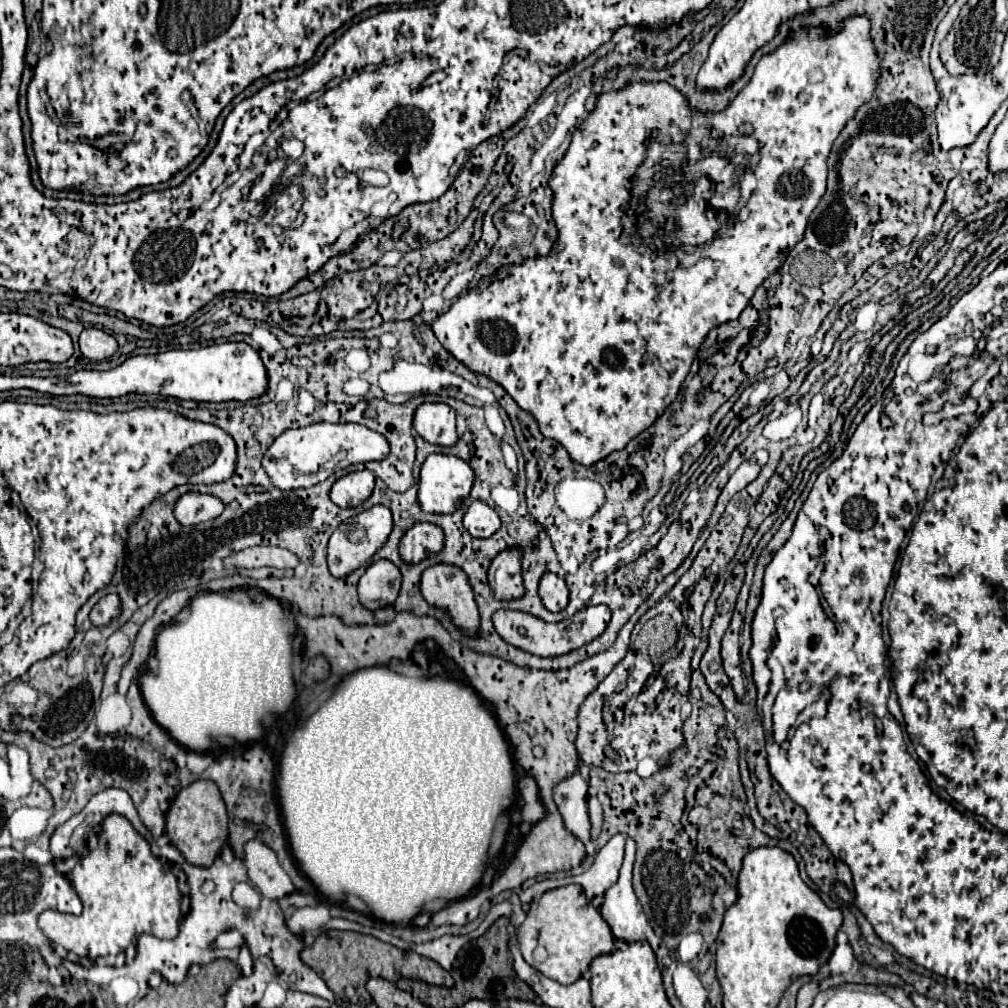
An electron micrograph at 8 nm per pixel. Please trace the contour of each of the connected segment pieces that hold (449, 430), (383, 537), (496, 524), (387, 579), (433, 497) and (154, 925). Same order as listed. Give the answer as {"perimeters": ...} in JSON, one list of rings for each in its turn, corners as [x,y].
{"perimeters":[[[[420,404],[414,414],[414,430],[430,444],[452,446],[458,440],[456,412],[448,404]]],[[[372,506],[370,510],[364,510],[348,520],[344,520],[336,532],[330,536],[328,542],[328,568],[334,578],[344,578],[362,564],[366,564],[374,552],[388,540],[388,534],[392,532],[392,514],[386,506]]],[[[472,502],[464,516],[464,528],[474,538],[490,538],[500,528],[500,518],[494,508],[490,508],[486,502]]],[[[390,560],[374,562],[358,582],[360,604],[368,610],[392,606],[400,592],[400,570]]],[[[432,454],[426,458],[420,480],[418,480],[418,504],[424,512],[434,512],[434,514],[452,514],[456,512],[462,502],[468,498],[470,488],[474,482],[474,472],[472,468],[456,456],[446,456],[446,454]]],[[[110,814],[102,822],[98,848],[81,859],[68,874],[68,880],[72,880],[84,904],[82,914],[70,916],[46,910],[38,918],[38,926],[50,942],[64,946],[76,956],[116,956],[140,934],[152,934],[156,938],[174,938],[178,934],[182,896],[176,878],[152,856],[148,842],[120,814]]]]}

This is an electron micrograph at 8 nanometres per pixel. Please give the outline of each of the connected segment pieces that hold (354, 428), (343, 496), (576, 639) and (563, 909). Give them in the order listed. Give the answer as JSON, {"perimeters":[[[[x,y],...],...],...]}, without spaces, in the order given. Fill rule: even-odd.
{"perimeters":[[[[310,424],[306,428],[282,432],[266,450],[262,466],[280,490],[296,490],[326,480],[334,470],[350,464],[384,460],[390,454],[388,440],[362,424]]],[[[360,470],[338,478],[332,486],[330,498],[340,508],[360,506],[374,490],[374,474],[370,470]]],[[[590,604],[582,610],[578,610],[572,618],[566,618],[558,624],[548,624],[532,614],[526,614],[526,612],[518,612],[518,610],[498,610],[494,614],[494,628],[496,632],[512,646],[524,650],[524,652],[530,652],[534,656],[542,656],[542,658],[552,658],[552,656],[562,656],[562,654],[568,654],[580,646],[584,646],[586,642],[592,642],[594,638],[598,638],[608,622],[610,622],[612,614],[610,614],[610,608],[606,604]]],[[[570,884],[544,892],[538,908],[522,922],[518,930],[518,944],[524,960],[538,972],[552,980],[558,980],[560,984],[572,984],[588,970],[590,962],[596,956],[612,952],[614,936],[608,922],[584,896],[584,890],[578,884]],[[536,948],[546,950],[546,960],[534,958]]]]}

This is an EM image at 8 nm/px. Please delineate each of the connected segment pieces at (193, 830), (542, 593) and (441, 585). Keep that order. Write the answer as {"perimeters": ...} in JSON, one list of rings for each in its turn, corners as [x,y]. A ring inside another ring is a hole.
{"perimeters":[[[[196,780],[182,788],[166,812],[166,836],[194,864],[208,868],[228,840],[228,812],[218,786],[212,780]]],[[[546,572],[542,578],[540,578],[540,586],[538,586],[538,596],[542,600],[542,604],[550,610],[550,612],[560,612],[566,608],[568,604],[568,588],[566,588],[566,582],[552,574],[552,572]]],[[[436,564],[428,570],[424,570],[422,574],[422,582],[420,582],[420,590],[422,590],[422,596],[428,604],[440,608],[440,610],[446,610],[452,618],[452,624],[462,630],[464,634],[468,636],[476,636],[478,634],[478,628],[480,628],[480,614],[478,614],[478,606],[474,602],[474,594],[472,594],[472,588],[468,584],[468,576],[456,568],[456,566],[446,566],[446,564]]]]}

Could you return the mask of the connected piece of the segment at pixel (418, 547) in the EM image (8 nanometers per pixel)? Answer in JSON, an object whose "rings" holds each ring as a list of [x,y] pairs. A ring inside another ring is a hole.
{"rings":[[[414,524],[400,540],[400,556],[408,564],[418,564],[430,554],[440,552],[444,546],[444,532],[436,524]]]}

